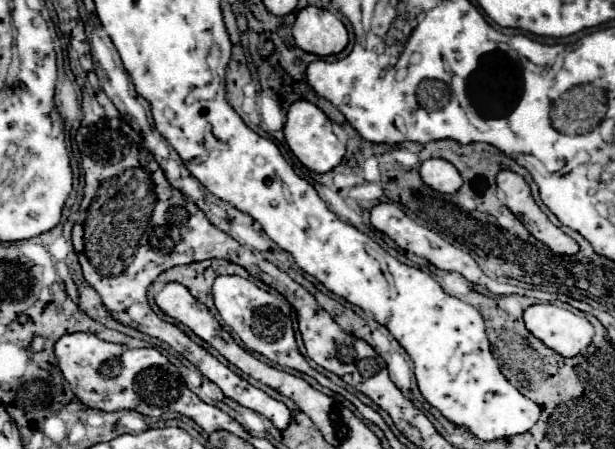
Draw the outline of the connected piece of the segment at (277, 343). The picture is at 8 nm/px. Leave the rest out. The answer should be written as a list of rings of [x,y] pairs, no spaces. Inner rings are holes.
[[[220,276],[214,282],[214,302],[216,302],[216,308],[218,308],[220,316],[222,316],[222,320],[240,336],[240,340],[244,342],[244,346],[248,346],[250,350],[266,356],[274,364],[288,366],[288,368],[294,368],[298,372],[310,374],[322,386],[326,386],[326,388],[330,388],[330,390],[334,390],[338,394],[348,396],[348,392],[344,388],[336,386],[324,374],[316,372],[308,364],[308,360],[300,354],[300,350],[296,346],[294,330],[292,330],[290,304],[282,296],[274,296],[274,294],[258,288],[254,282],[250,282],[246,278],[240,278],[240,276]]]

